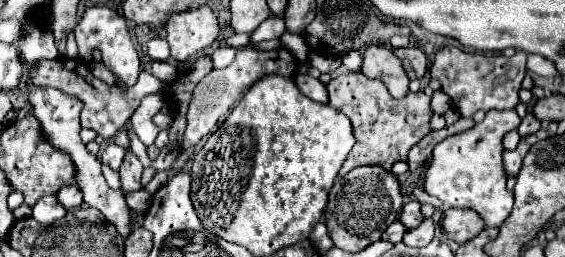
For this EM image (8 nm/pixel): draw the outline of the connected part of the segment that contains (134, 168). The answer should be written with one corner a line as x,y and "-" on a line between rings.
127,151
125,161
123,161
119,173
121,173
121,191
123,191
123,195
133,193
133,191
139,191
139,189
143,187
143,185
141,185
143,165
141,165
139,159
133,155
133,151

